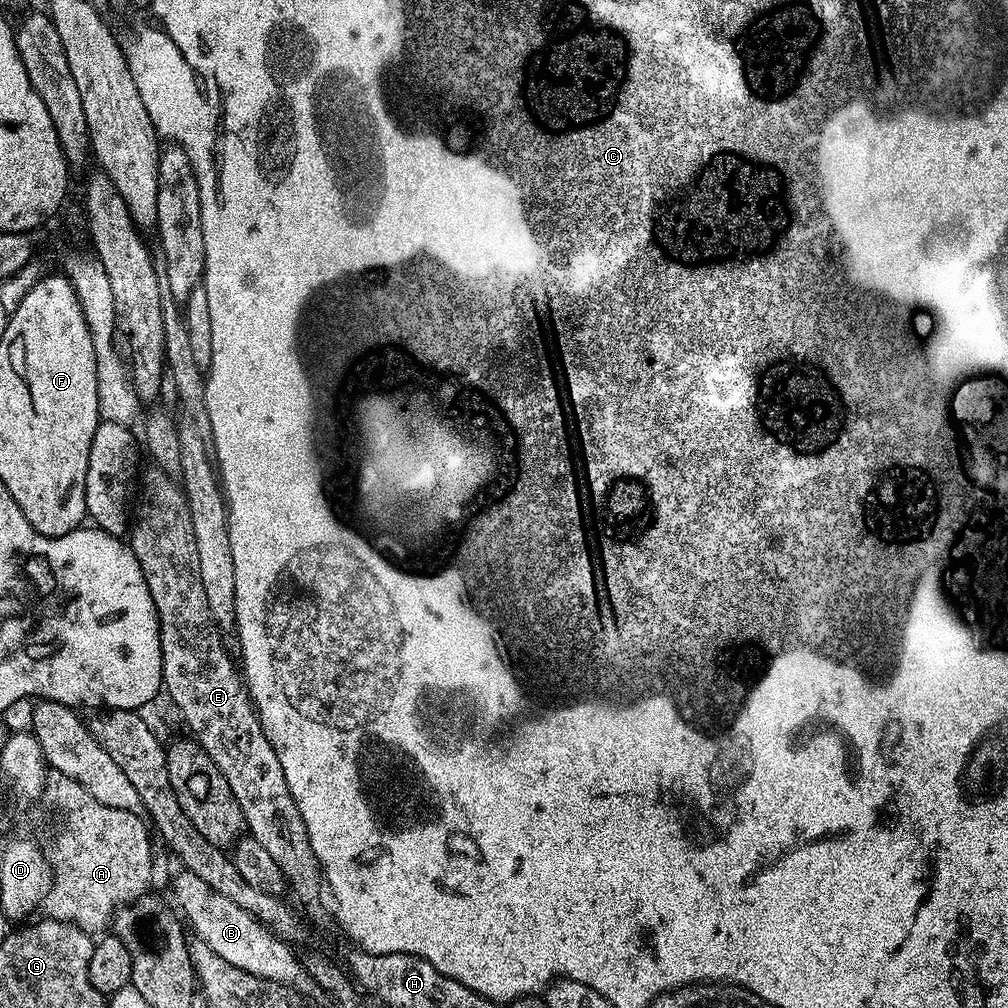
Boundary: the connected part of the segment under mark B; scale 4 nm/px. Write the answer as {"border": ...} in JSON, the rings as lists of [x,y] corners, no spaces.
{"border":[[[180,870],[180,873],[177,871],[171,881],[170,892],[176,895],[175,907],[182,916],[184,911],[183,919],[187,927],[196,931],[195,939],[206,942],[206,946],[210,946],[210,950],[214,950],[218,958],[226,958],[230,966],[238,966],[238,970],[246,970],[258,978],[287,984],[305,998],[321,995],[318,982],[314,982],[314,978],[310,978],[310,974],[304,969],[303,959],[292,953],[295,952],[293,945],[277,938],[271,930],[262,926],[262,922],[246,914],[242,906],[230,902],[230,898],[222,898],[222,894],[210,890],[210,886],[206,886],[206,882],[198,878],[198,874],[187,870]]]}

